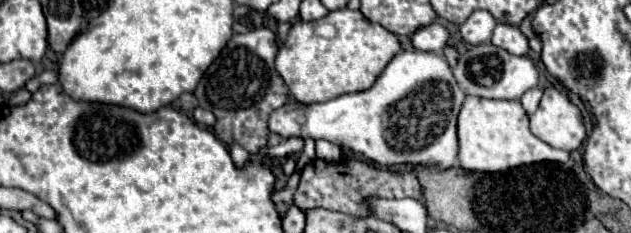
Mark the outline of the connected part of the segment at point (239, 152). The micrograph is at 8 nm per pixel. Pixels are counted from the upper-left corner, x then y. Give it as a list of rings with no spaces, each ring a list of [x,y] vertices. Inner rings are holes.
[[[233,142],[231,146],[229,146],[229,154],[231,154],[231,158],[233,158],[233,162],[235,164],[239,164],[239,166],[243,166],[251,156],[249,156],[249,152],[243,148],[243,146],[239,146],[237,142]]]

